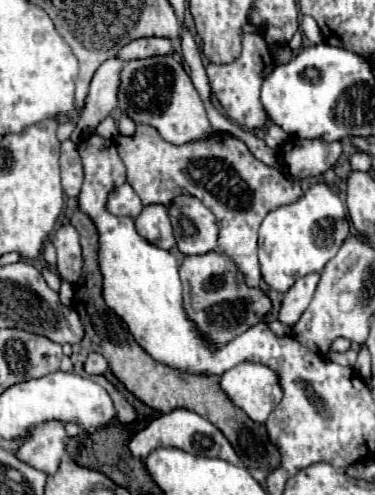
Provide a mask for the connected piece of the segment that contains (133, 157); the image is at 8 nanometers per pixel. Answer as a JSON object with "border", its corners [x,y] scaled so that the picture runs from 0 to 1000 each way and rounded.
{"border":[[[365,248],[365,261],[360,261],[355,273],[344,273],[344,277],[312,273],[312,305],[317,305],[323,325],[339,337],[339,370],[376,398],[381,414],[403,414],[403,410],[451,414],[467,398],[477,398],[477,390],[531,398],[541,406],[541,414],[552,414],[584,446],[584,463],[589,463],[584,499],[653,552],[659,572],[669,580],[691,580],[691,572],[696,572],[696,547],[691,547],[691,527],[685,527],[685,463],[691,463],[691,451],[701,446],[712,426],[739,422],[744,414],[760,414],[765,406],[787,406],[787,398],[797,398],[797,390],[808,390],[797,374],[781,374],[765,358],[755,358],[755,349],[744,349],[739,341],[723,341],[723,337],[701,333],[696,325],[685,325],[675,317],[675,309],[659,301],[659,293],[648,285],[637,285],[632,277],[605,273],[605,269],[579,269],[579,265],[563,269],[557,277],[547,277],[547,281],[531,281],[531,285],[461,293],[461,289],[435,285],[413,257]]]}

